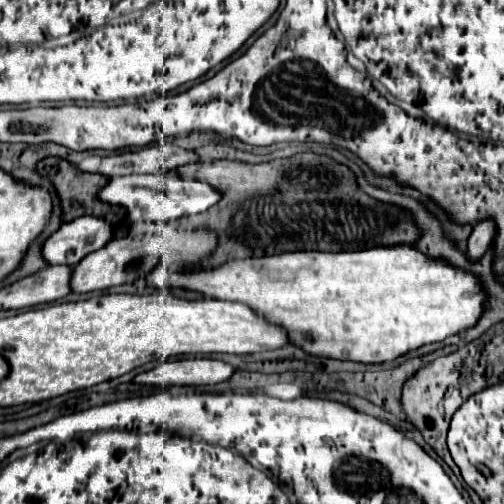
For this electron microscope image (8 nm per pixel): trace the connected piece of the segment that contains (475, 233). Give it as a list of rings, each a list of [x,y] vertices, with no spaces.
[[[488,218],[488,220],[484,220],[484,222],[478,222],[478,224],[474,226],[470,238],[468,238],[468,246],[466,246],[468,256],[470,256],[472,260],[478,260],[478,258],[488,250],[488,246],[490,246],[492,240],[494,240],[494,236],[496,236],[496,222],[494,222],[494,220]]]

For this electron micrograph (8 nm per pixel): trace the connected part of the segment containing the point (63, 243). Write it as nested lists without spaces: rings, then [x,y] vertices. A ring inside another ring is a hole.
[[[82,216],[72,222],[62,224],[58,232],[54,232],[42,248],[44,258],[50,264],[76,264],[86,254],[100,250],[108,240],[112,240],[114,230],[104,218]]]

